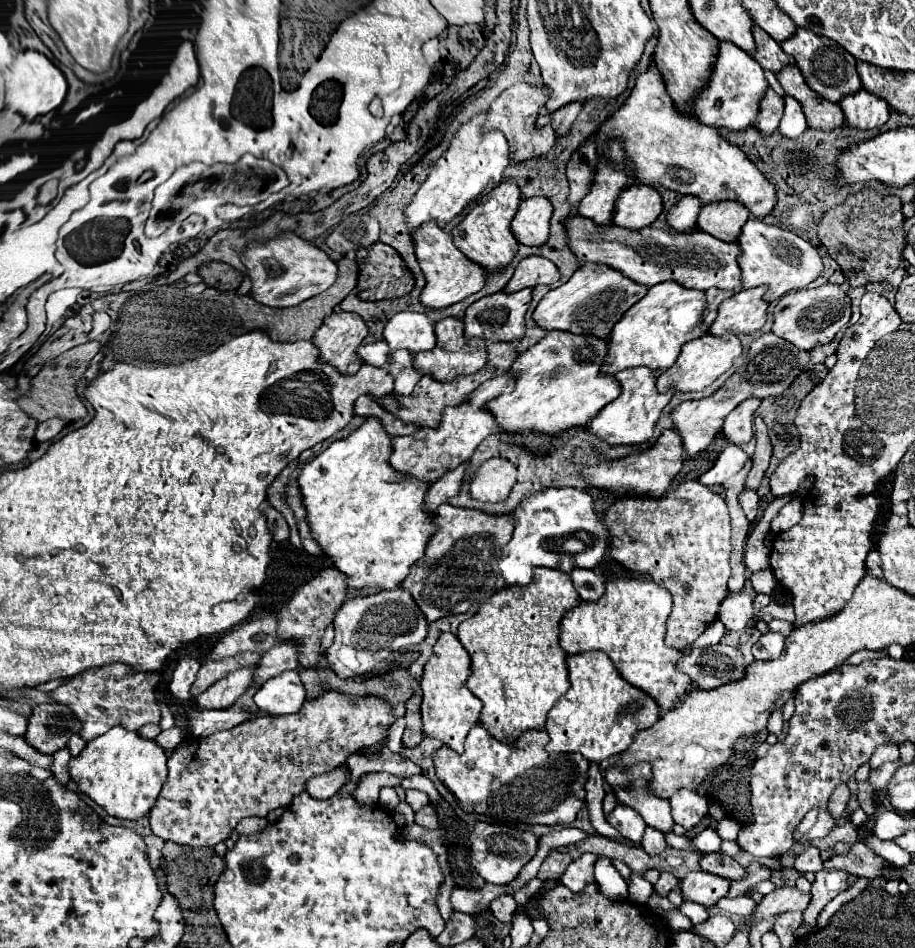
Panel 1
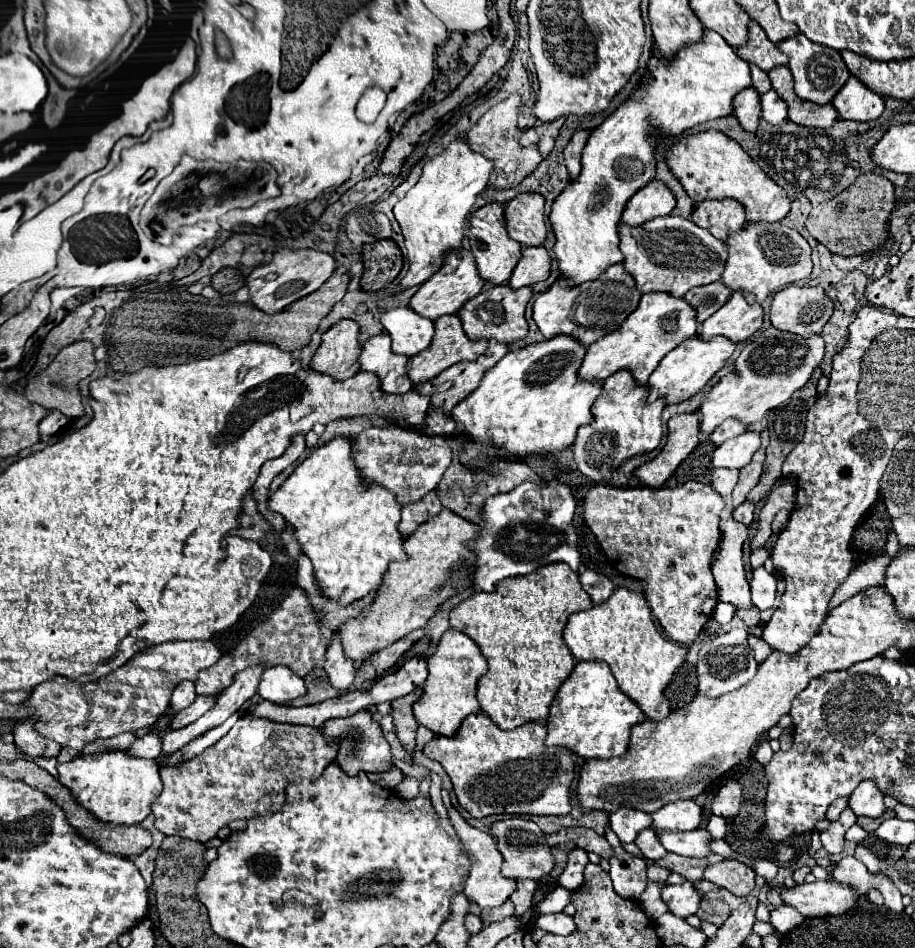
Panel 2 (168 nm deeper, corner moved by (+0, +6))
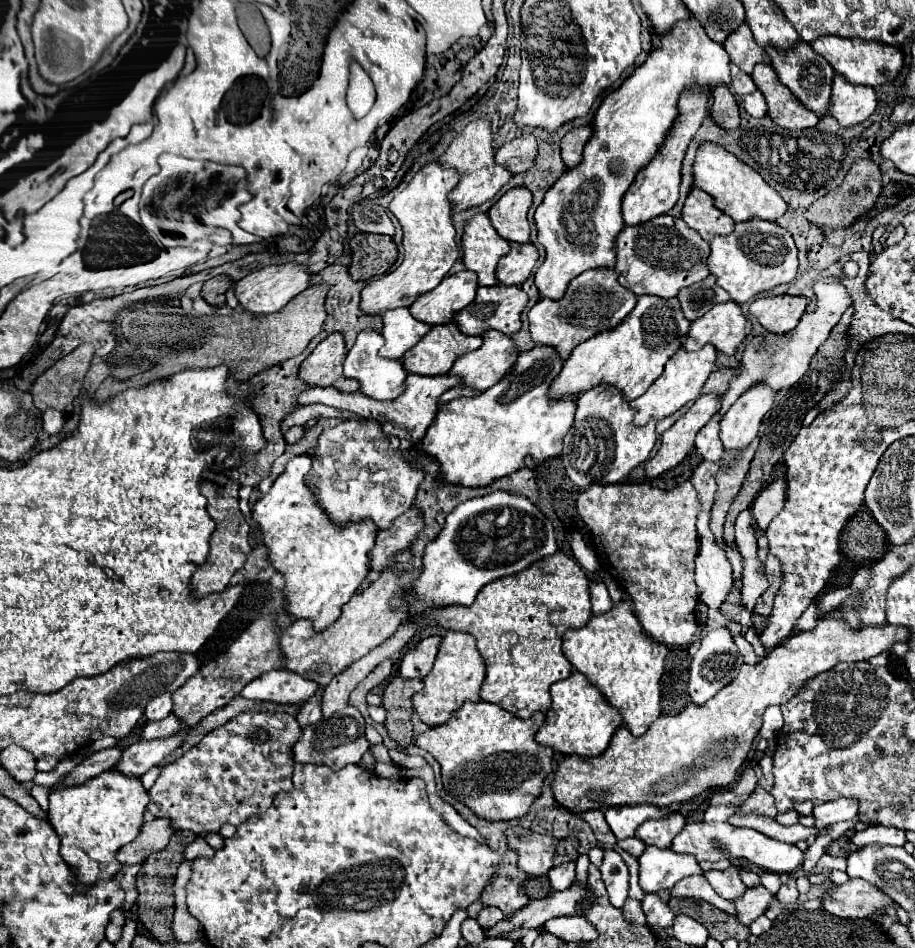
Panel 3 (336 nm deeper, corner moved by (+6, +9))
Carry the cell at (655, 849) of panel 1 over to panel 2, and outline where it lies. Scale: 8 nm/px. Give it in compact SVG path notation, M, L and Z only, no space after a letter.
M643 829L643 831L637 835L635 845L637 845L637 847L641 849L641 853L643 853L647 859L651 859L651 861L657 861L657 859L665 857L665 853L667 853L665 847L661 845L657 833L651 831L651 829Z

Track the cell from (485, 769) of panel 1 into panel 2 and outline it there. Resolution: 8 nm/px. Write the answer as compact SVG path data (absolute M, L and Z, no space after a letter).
M483 711L469 715L463 719L461 727L453 737L433 737L425 747L423 755L435 759L443 765L447 775L451 777L453 791L457 801L471 817L489 817L497 813L513 813L513 815L567 815L571 811L569 805L569 787L575 779L575 763L573 753L565 747L547 747L543 739L547 735L547 727L541 723L527 723L513 731L503 731L493 723L489 715Z

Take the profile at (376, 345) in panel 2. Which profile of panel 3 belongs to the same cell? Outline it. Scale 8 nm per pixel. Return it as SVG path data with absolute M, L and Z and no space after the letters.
M371 328L363 330L357 336L355 346L349 350L345 364L343 364L343 374L347 378L355 378L361 384L361 392L365 396L371 396L375 400L393 400L395 396L401 394L401 384L407 378L407 372L403 370L403 364L399 360L389 360L379 356L379 348L383 346L383 336Z

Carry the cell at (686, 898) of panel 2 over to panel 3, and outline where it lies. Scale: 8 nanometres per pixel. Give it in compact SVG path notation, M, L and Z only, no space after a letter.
M645 894L643 898L643 910L647 916L647 924L649 928L671 928L673 920L675 920L675 912L673 908L661 900L659 894Z

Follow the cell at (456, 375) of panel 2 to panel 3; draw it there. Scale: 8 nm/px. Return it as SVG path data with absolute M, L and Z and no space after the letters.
M487 330L483 332L483 346L475 352L459 356L449 374L461 376L461 386L487 390L511 370L517 354L519 350L509 336L497 330Z

